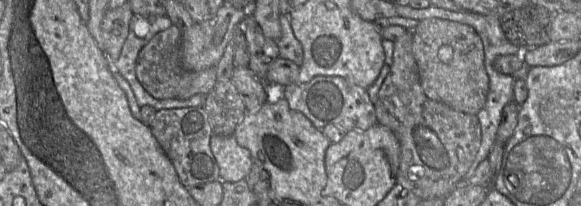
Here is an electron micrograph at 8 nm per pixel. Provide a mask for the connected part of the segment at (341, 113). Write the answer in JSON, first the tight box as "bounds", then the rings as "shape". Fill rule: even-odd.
{"bounds":[282,76,377,131],"shape":[[[316,76],[307,83],[291,83],[283,88],[282,97],[290,108],[301,112],[318,129],[333,124],[344,131],[364,131],[377,123],[374,104],[369,99],[367,89],[342,77]]]}

